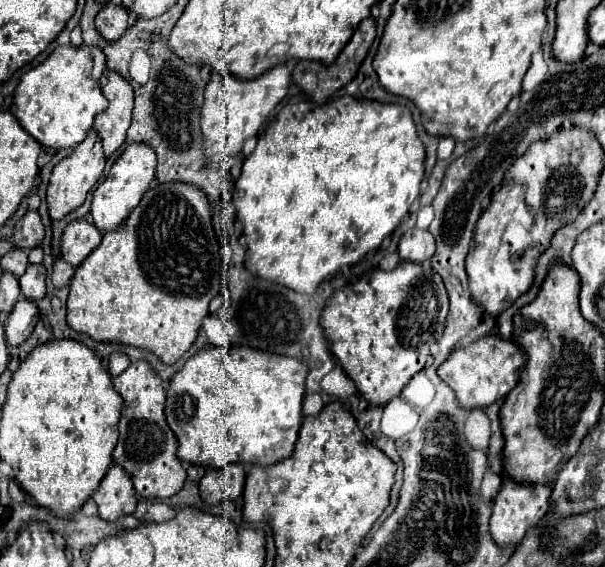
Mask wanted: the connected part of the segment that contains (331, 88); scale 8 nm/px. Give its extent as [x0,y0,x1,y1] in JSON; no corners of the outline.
[292,16,376,102]

